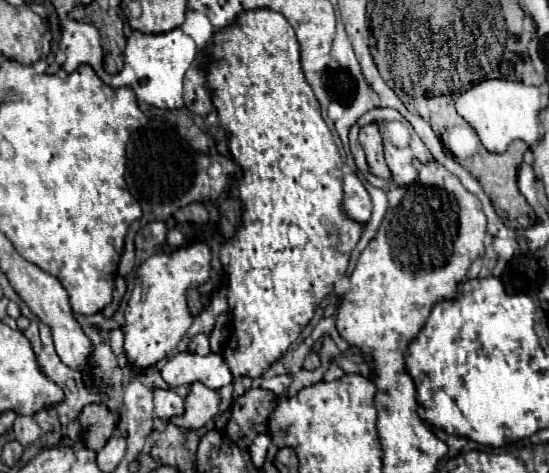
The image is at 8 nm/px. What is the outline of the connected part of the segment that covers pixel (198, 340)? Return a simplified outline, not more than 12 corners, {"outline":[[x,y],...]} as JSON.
{"outline":[[197,334],[187,350],[193,354],[209,354],[209,336]]}

